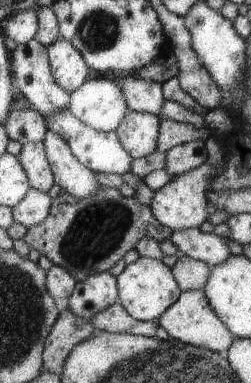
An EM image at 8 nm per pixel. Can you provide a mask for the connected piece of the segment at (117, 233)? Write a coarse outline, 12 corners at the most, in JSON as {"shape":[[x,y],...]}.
{"shape":[[100,185],[61,190],[23,239],[80,282],[140,239],[170,239],[150,206]]}

